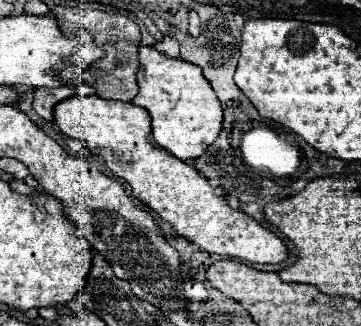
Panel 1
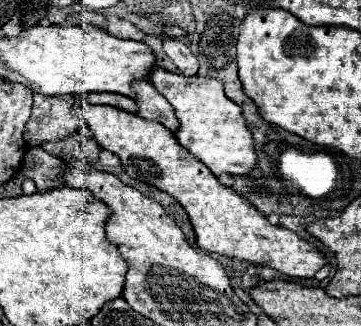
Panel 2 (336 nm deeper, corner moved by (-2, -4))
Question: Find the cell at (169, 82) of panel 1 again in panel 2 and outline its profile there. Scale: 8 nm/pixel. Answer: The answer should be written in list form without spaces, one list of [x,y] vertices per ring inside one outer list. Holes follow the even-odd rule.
[[[154,67],[150,71],[150,83],[174,107],[176,119],[180,121],[180,127],[174,133],[178,143],[188,149],[198,161],[202,161],[216,177],[222,173],[246,175],[256,165],[254,141],[248,133],[244,117],[240,115],[240,107],[224,95],[220,81],[200,75],[186,77],[162,67]]]

